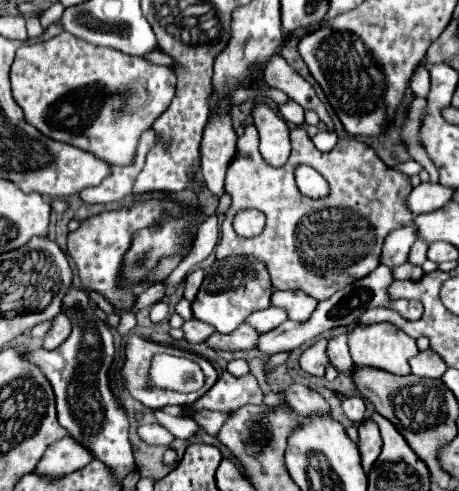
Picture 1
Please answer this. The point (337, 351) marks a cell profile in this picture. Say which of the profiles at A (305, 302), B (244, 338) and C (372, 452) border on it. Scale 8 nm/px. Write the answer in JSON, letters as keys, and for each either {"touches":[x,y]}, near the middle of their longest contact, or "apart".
{"A":"apart","B":"apart","C":"apart"}

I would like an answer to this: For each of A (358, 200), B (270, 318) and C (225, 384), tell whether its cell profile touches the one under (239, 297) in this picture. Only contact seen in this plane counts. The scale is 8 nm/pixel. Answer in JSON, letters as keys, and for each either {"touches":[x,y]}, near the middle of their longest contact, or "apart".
{"A":{"touches":[256,259]},"B":{"touches":[255,311]},"C":"apart"}

